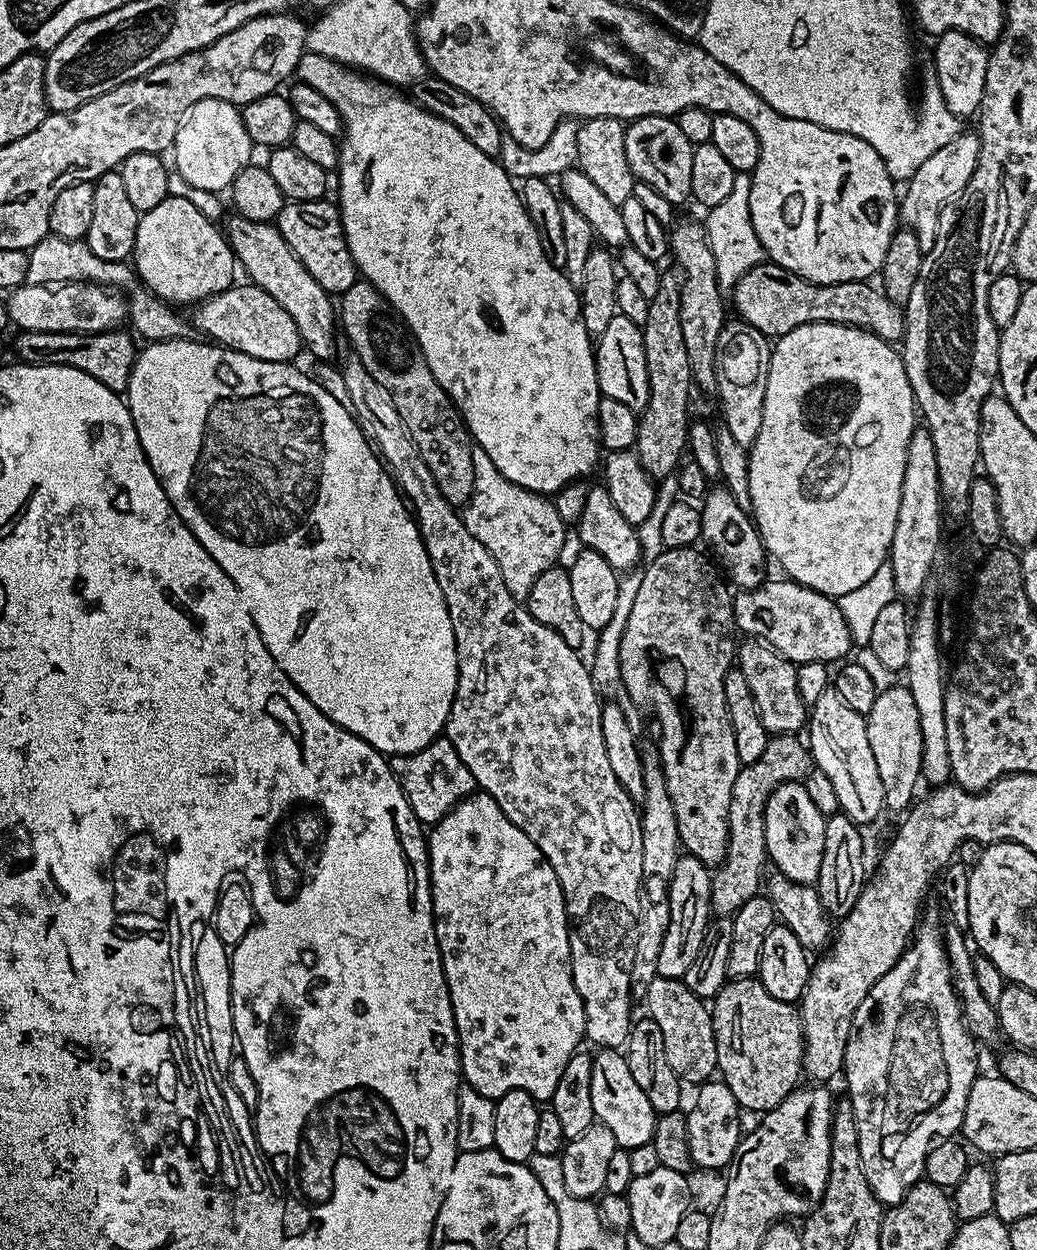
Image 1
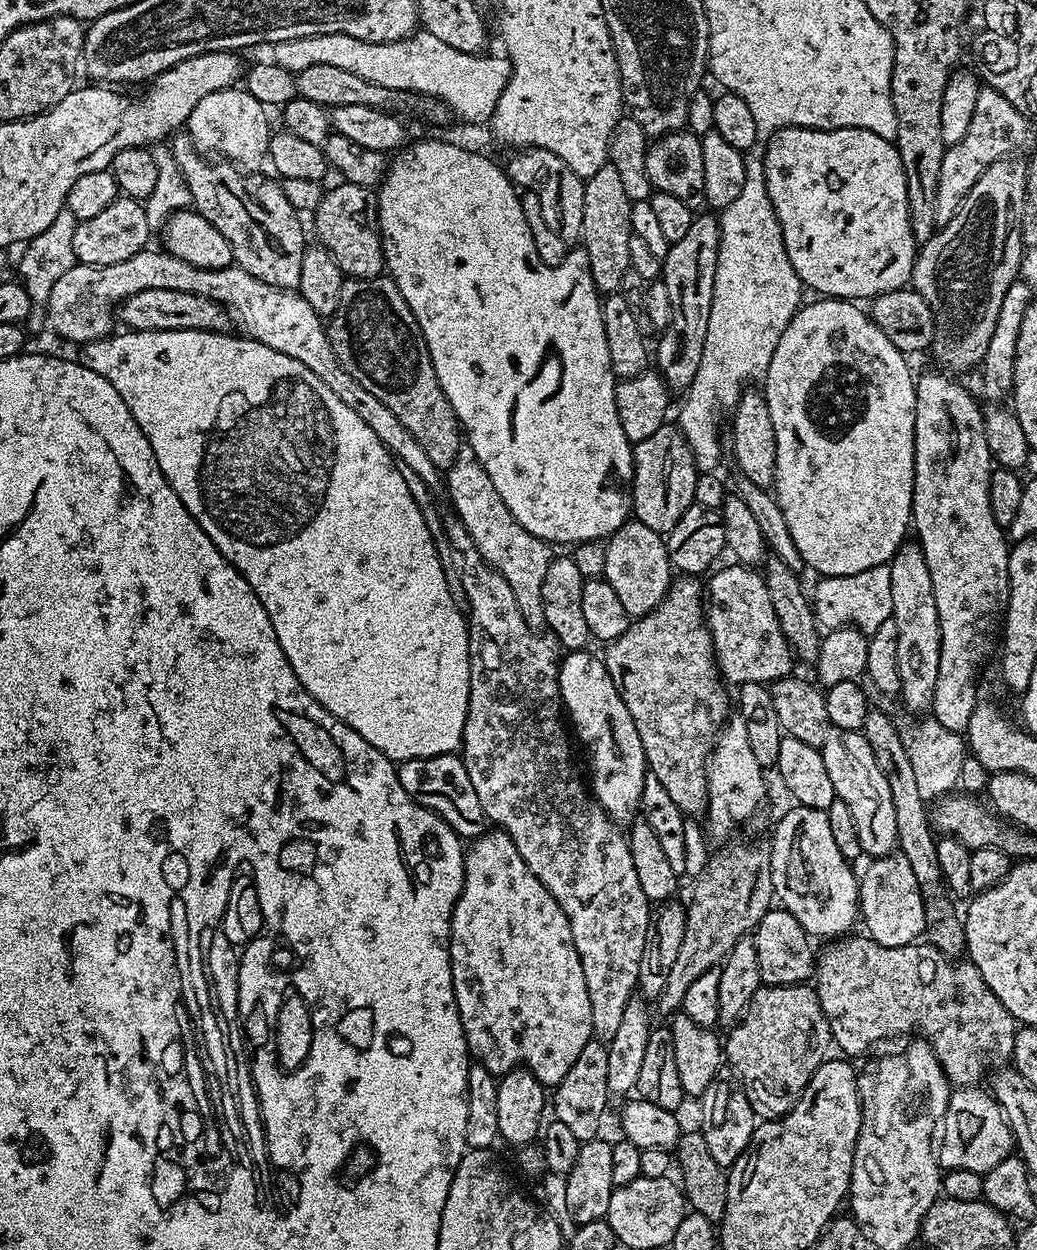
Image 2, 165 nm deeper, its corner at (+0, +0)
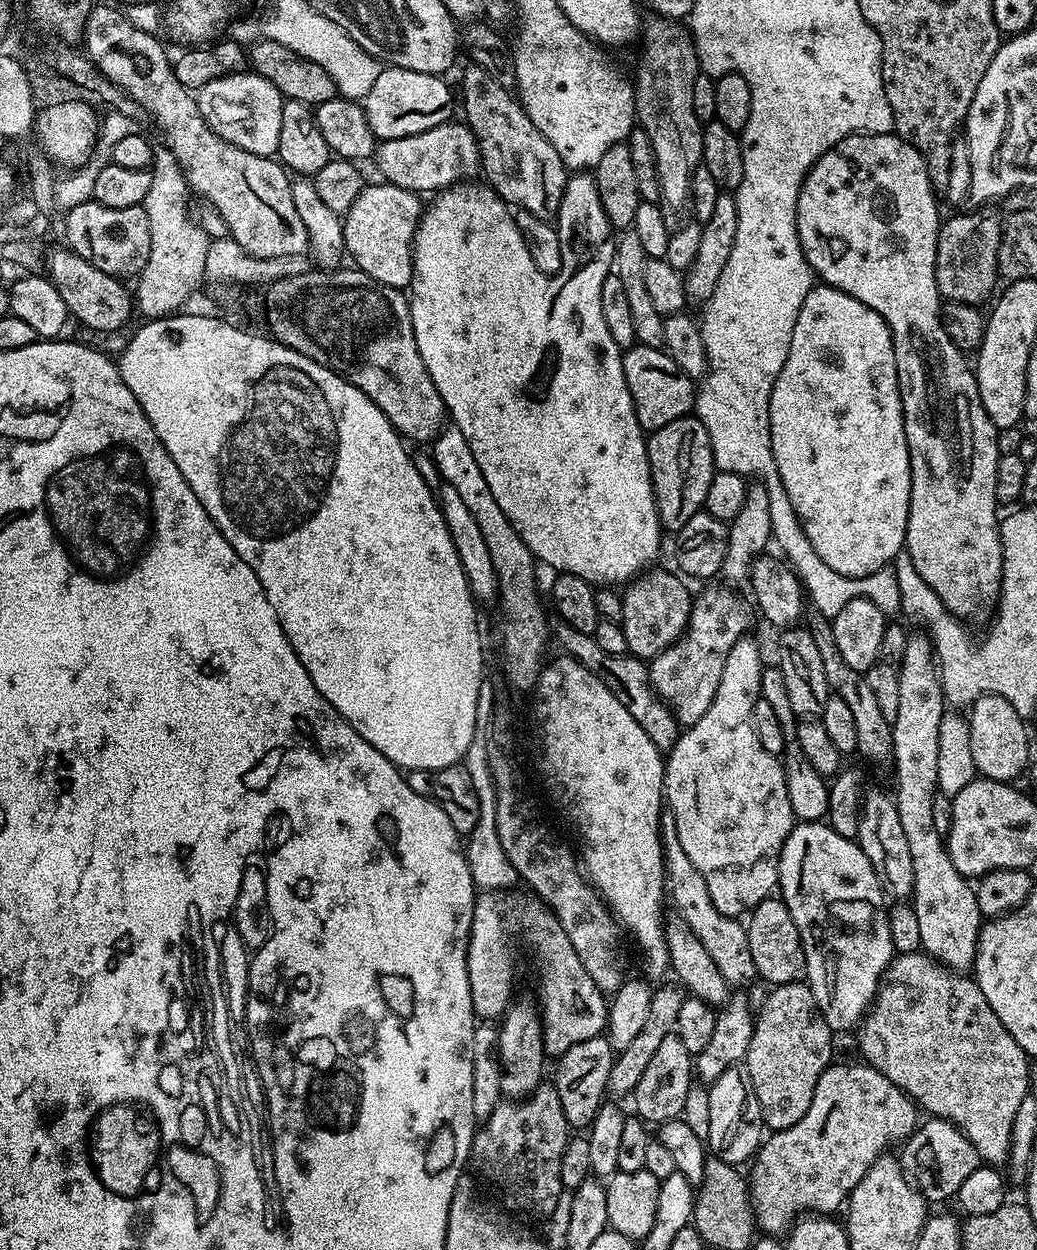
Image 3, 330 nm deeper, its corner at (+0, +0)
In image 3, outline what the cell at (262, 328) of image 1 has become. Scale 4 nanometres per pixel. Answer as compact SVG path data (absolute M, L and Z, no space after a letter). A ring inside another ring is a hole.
M69 248L54 251L48 262L48 276L66 302L69 315L96 332L116 332L134 315L134 298L119 277L106 274Z

